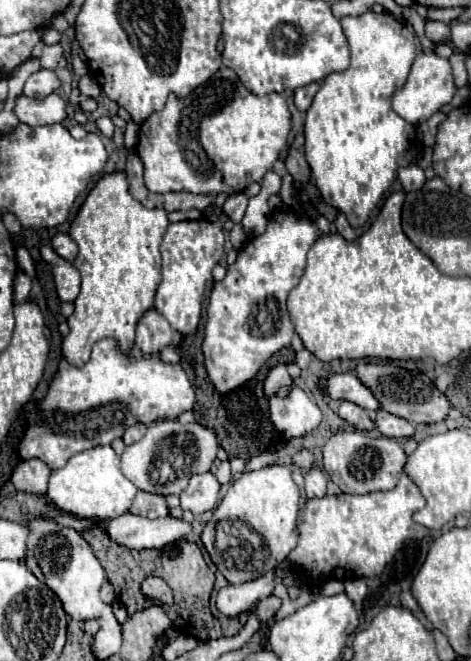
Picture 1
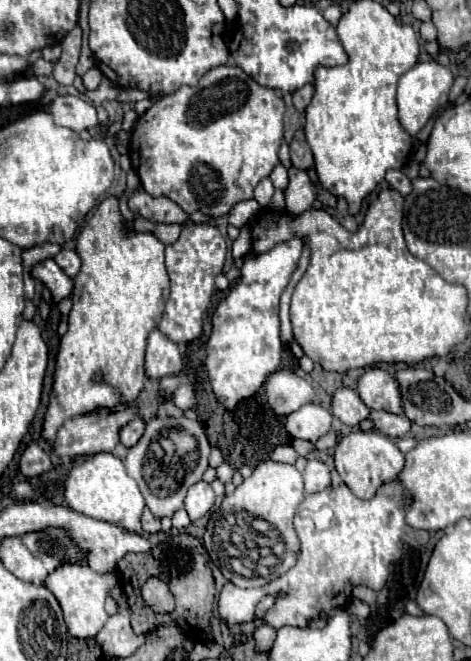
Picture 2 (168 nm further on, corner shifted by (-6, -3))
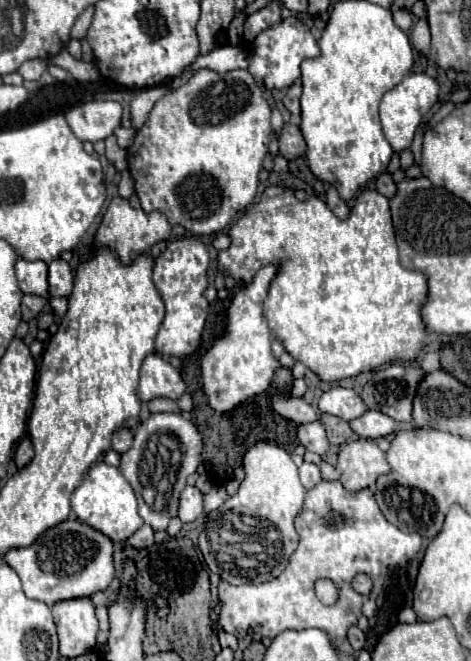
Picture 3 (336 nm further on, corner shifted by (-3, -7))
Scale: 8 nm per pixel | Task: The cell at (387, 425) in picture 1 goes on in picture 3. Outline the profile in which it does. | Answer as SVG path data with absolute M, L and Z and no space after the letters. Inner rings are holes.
M367 410L361 418L355 418L349 422L351 430L359 436L359 438L367 438L367 440L375 440L375 438L383 438L395 432L395 420L389 418L383 412L377 410Z

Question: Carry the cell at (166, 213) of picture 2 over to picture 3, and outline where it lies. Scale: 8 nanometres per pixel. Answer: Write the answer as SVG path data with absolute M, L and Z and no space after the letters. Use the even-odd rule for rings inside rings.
M113 198L109 208L103 214L103 220L99 224L99 230L95 234L95 246L107 246L115 258L119 258L119 262L123 266L129 266L135 258L139 258L141 254L149 252L149 248L157 242L167 242L171 238L171 224L167 222L167 218L161 212L151 212L145 214L141 208L135 210L129 206L129 200L125 198Z

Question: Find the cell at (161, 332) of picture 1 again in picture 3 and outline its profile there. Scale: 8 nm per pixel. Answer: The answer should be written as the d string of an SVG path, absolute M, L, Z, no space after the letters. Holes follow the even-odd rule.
M151 354L145 358L141 366L141 380L137 386L137 396L141 402L149 402L153 398L169 398L177 400L185 392L185 384L181 374L163 358Z

